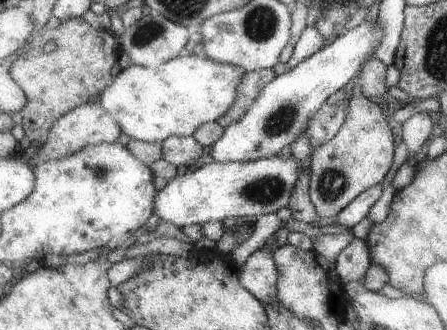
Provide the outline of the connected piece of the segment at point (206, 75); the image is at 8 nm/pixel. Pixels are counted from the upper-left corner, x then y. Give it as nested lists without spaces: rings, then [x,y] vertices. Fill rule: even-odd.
[[[182,54],[158,68],[130,66],[122,70],[114,84],[104,90],[100,102],[116,116],[124,134],[132,140],[166,142],[172,136],[190,138],[204,124],[218,122],[232,110],[246,74],[240,66],[222,64],[202,54]]]

